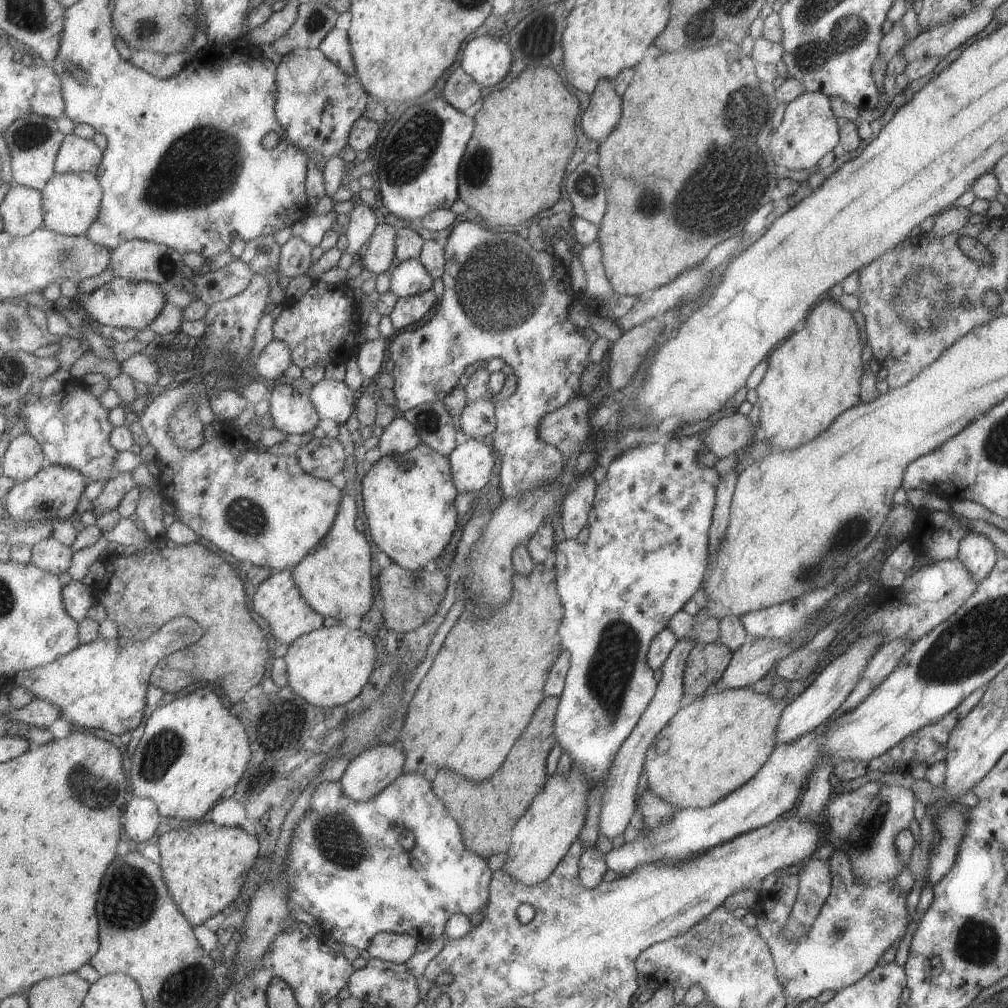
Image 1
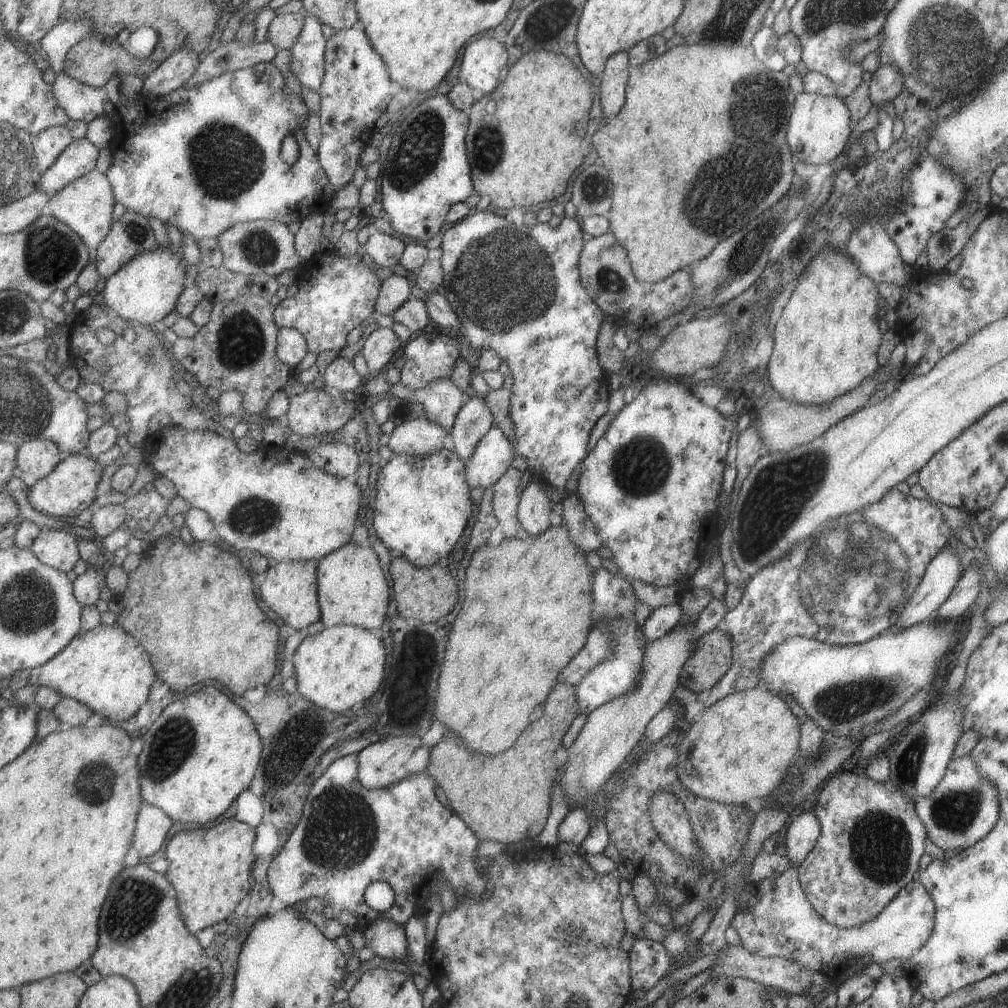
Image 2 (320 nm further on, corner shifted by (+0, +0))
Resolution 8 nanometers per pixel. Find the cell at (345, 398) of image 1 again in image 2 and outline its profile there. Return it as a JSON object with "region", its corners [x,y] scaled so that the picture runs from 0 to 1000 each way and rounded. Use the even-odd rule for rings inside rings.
{"region":[[[335,352],[324,362],[321,376],[325,383],[331,384],[335,388],[335,391],[344,388],[358,391],[362,380],[362,375],[354,369],[350,358],[340,352]]]}

